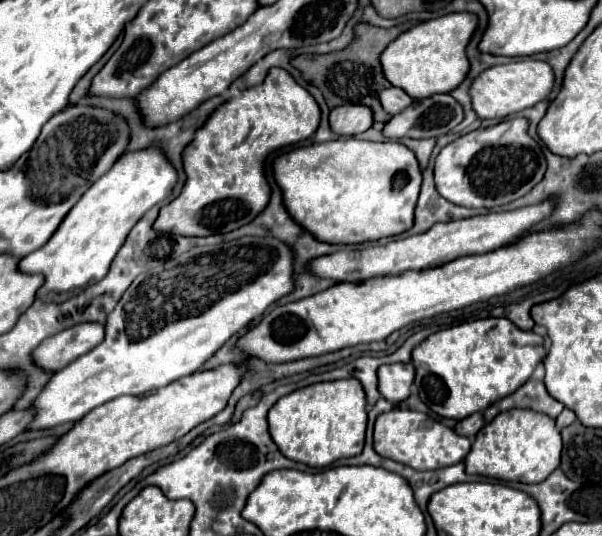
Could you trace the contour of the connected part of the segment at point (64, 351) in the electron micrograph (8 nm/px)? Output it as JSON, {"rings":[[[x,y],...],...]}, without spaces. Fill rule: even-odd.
{"rings":[[[82,322],[78,326],[66,328],[56,336],[46,338],[36,350],[34,360],[44,370],[58,372],[78,356],[94,350],[104,340],[106,328],[100,322]]]}

